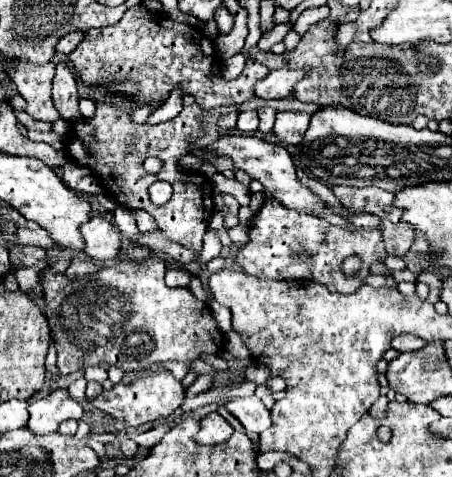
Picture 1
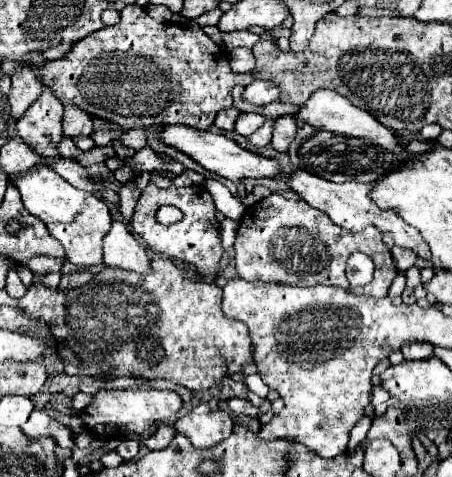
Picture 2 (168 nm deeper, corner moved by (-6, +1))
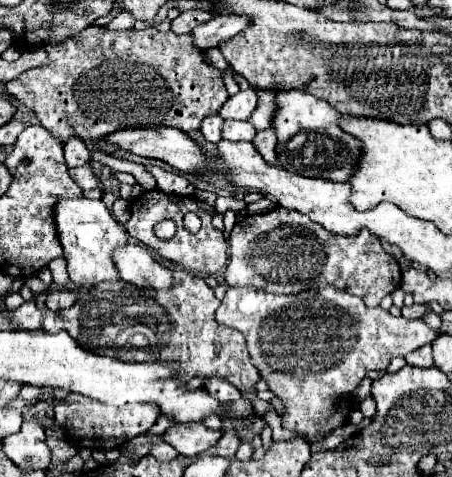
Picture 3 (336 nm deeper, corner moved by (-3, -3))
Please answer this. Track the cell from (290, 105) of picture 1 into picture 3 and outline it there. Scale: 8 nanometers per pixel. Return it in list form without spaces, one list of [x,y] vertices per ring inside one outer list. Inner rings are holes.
[[[257,91],[259,93],[259,107],[255,109],[255,113],[249,117],[249,121],[261,131],[265,127],[271,127],[273,115],[277,113],[277,105],[275,105],[275,93],[273,91]]]

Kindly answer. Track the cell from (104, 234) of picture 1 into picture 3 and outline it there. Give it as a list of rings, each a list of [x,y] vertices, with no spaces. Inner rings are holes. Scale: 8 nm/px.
[[[127,243],[117,247],[117,251],[113,251],[113,263],[119,271],[119,277],[127,283],[151,289],[171,287],[171,269],[157,263],[143,245]]]

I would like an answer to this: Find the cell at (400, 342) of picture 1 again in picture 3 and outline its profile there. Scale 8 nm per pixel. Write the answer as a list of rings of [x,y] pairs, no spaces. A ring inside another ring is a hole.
[[[423,345],[415,351],[411,351],[405,361],[409,365],[415,365],[415,367],[433,367],[433,357],[431,357],[431,345]]]

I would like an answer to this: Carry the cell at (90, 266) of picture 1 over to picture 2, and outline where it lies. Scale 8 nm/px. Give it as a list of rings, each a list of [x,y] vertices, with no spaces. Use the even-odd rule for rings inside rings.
[[[76,271],[76,273],[70,273],[70,275],[62,275],[58,289],[68,291],[68,289],[74,289],[74,287],[80,287],[82,283],[90,281],[90,277],[92,277],[90,271]]]

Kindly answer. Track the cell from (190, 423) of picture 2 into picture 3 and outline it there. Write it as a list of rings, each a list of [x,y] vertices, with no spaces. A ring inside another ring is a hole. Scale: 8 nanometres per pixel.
[[[201,423],[193,425],[173,425],[163,433],[163,439],[173,445],[185,457],[197,457],[221,439],[221,431],[207,429]]]

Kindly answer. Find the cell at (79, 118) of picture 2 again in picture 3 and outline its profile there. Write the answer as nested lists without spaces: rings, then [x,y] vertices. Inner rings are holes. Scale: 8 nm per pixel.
[[[77,135],[73,139],[69,139],[69,143],[65,143],[65,161],[69,167],[79,167],[79,165],[85,165],[91,161],[85,141],[77,139]]]

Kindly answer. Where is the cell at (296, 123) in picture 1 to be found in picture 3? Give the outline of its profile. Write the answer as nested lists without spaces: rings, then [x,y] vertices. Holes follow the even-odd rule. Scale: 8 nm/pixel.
[[[273,127],[259,131],[259,133],[255,135],[255,139],[253,139],[253,145],[257,147],[257,151],[263,155],[263,159],[265,159],[267,163],[275,163],[275,161],[277,161],[277,153],[275,153],[277,135],[275,135]]]

